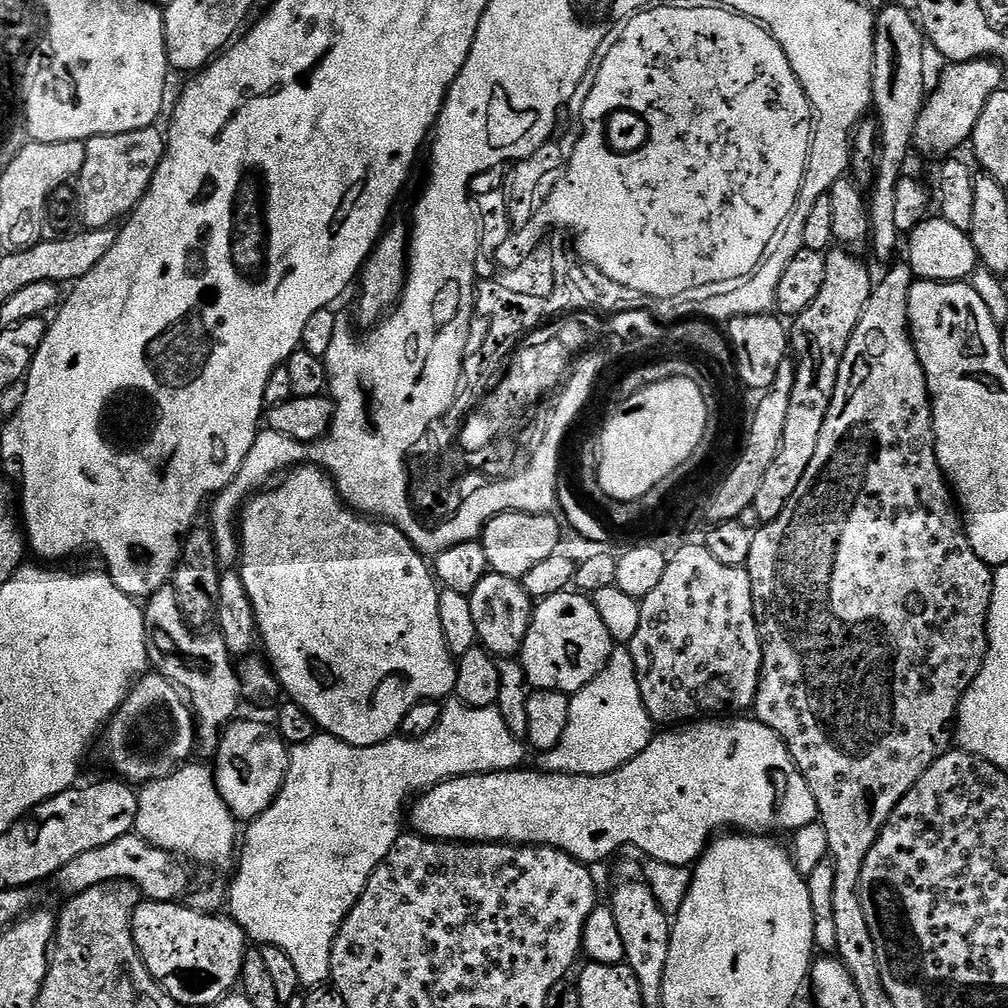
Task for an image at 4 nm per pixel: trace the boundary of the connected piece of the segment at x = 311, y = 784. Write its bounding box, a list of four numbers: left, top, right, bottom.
[226,698,525,990]

